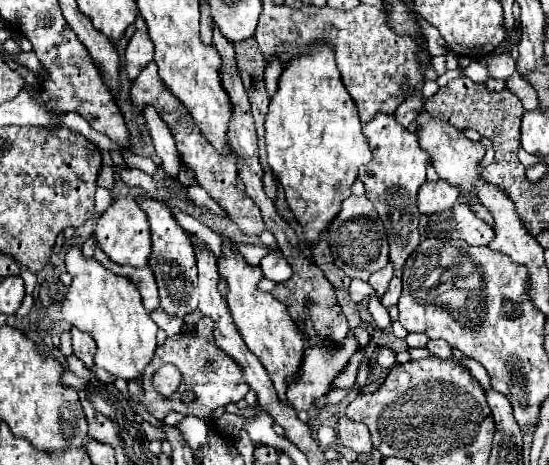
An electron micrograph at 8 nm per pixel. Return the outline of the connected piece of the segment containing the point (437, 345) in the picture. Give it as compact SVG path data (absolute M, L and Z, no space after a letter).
M431 339L431 341L427 343L427 351L429 351L431 355L435 355L435 357L441 357L441 359L451 357L451 347L449 347L447 341L443 341L443 339Z

